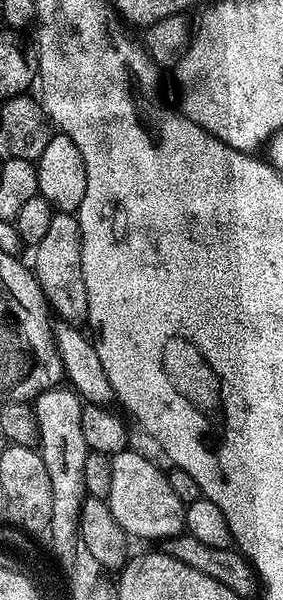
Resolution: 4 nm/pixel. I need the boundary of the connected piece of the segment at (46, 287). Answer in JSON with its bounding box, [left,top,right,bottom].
[34,212,88,325]

